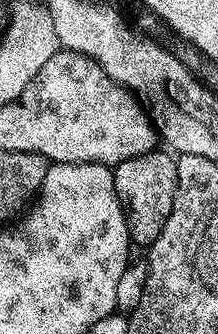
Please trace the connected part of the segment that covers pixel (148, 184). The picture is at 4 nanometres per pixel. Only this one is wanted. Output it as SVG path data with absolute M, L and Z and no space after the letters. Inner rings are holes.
M154 149L131 157L127 161L116 164L112 168L113 184L117 200L121 202L121 208L125 214L125 224L129 230L129 242L142 249L152 247L153 242L163 233L163 225L167 225L167 217L171 217L171 205L175 201L175 189L177 188L177 161L168 150Z

